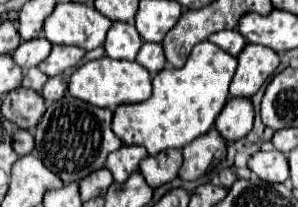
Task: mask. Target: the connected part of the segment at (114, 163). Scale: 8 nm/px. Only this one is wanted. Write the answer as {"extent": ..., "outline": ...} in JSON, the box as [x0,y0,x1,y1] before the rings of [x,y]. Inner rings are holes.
{"extent":[106,145,146,183],"outline":[[[122,145],[118,151],[108,155],[106,167],[112,171],[116,183],[124,183],[134,171],[138,171],[140,161],[146,157],[146,149],[138,145]]]}

